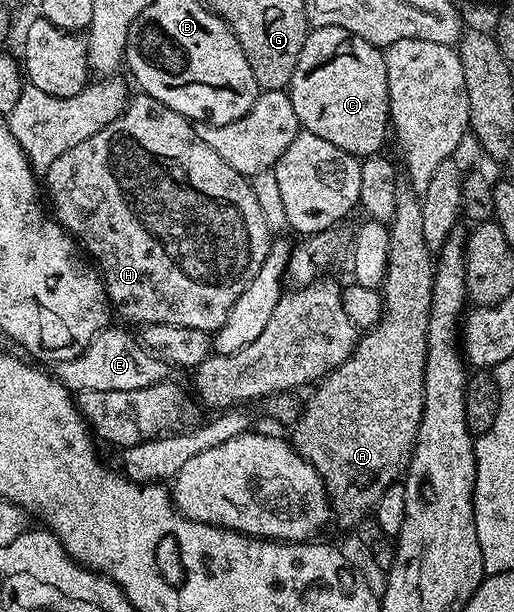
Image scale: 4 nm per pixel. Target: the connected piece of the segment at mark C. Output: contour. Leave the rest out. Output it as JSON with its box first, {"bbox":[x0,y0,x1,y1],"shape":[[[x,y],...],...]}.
{"bbox":[286,26,390,160],"shape":[[[317,26],[309,33],[306,44],[302,44],[302,56],[294,64],[294,76],[286,87],[290,104],[294,104],[294,116],[298,116],[301,127],[322,140],[330,140],[334,148],[353,154],[357,160],[369,158],[371,154],[385,149],[384,141],[390,138],[390,119],[388,116],[388,77],[384,50],[379,46],[362,40],[346,28]]]}

